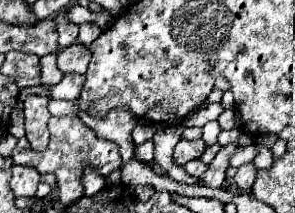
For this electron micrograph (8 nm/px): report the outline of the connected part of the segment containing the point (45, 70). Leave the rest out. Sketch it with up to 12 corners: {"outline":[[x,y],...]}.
{"outline":[[56,55],[42,57],[42,85],[56,85],[64,73],[56,67]]}

